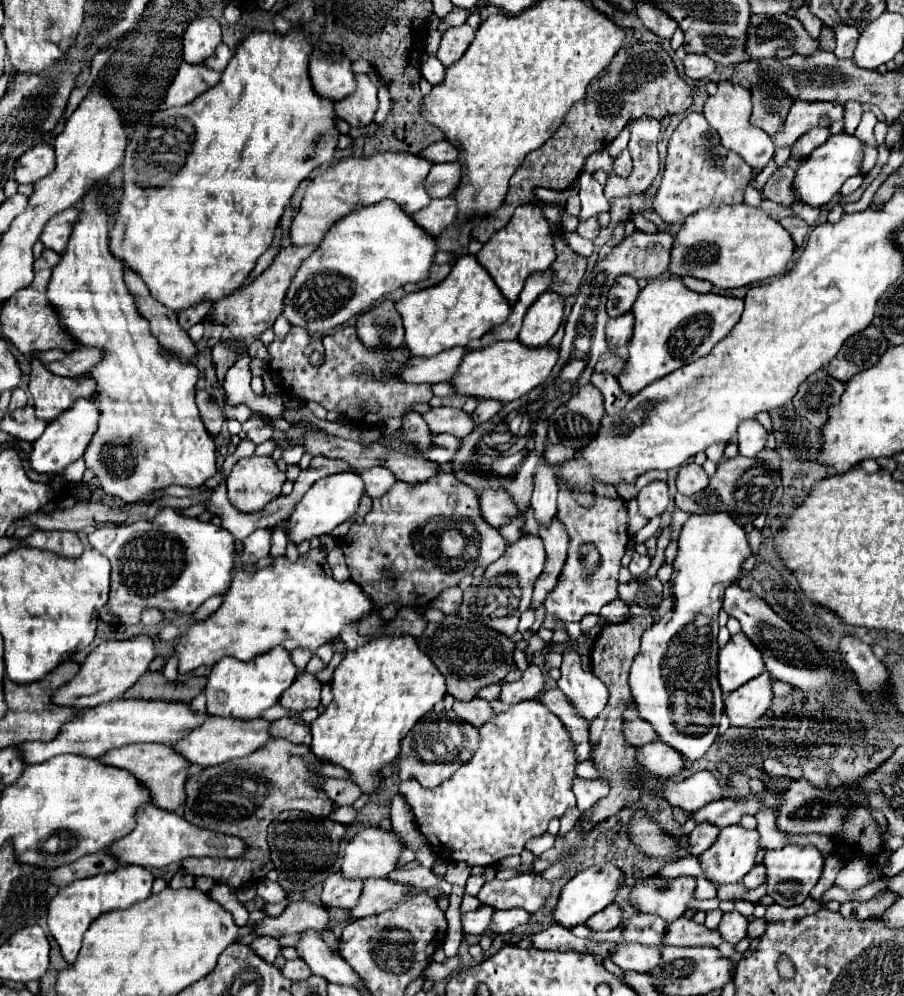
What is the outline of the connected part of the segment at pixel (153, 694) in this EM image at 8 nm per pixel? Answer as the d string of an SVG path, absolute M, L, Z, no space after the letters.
M144 673L134 687L136 699L160 699L160 701L178 701L190 703L198 693L204 691L206 679L196 679L196 687L186 687L184 683L168 683L162 673Z

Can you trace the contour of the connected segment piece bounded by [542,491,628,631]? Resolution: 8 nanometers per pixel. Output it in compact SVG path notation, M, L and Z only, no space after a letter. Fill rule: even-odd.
M560 491L558 493L558 521L564 525L570 537L570 545L568 545L568 559L566 559L564 571L558 577L554 591L548 595L544 603L546 615L544 615L542 625L550 631L554 631L558 623L568 625L572 621L580 621L584 615L598 615L604 605L618 599L616 587L618 587L620 559L628 543L628 511L622 499L598 497L594 501L594 507L582 509L578 507L570 491ZM588 545L592 545L600 555L600 561L594 573L586 573L584 569L584 551Z

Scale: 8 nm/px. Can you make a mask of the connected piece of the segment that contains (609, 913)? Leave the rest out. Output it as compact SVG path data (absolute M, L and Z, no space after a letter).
M610 905L610 907L606 907L606 911L594 913L584 925L592 931L610 931L610 929L616 929L620 921L622 921L620 909L616 905Z

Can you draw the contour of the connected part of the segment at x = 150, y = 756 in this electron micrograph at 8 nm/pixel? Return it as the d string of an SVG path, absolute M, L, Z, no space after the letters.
M134 743L134 745L114 749L110 751L110 755L102 755L100 761L104 765L126 769L128 773L132 773L148 789L152 805L162 807L164 811L178 811L182 807L186 771L190 765L180 755L174 755L172 747L160 743Z

